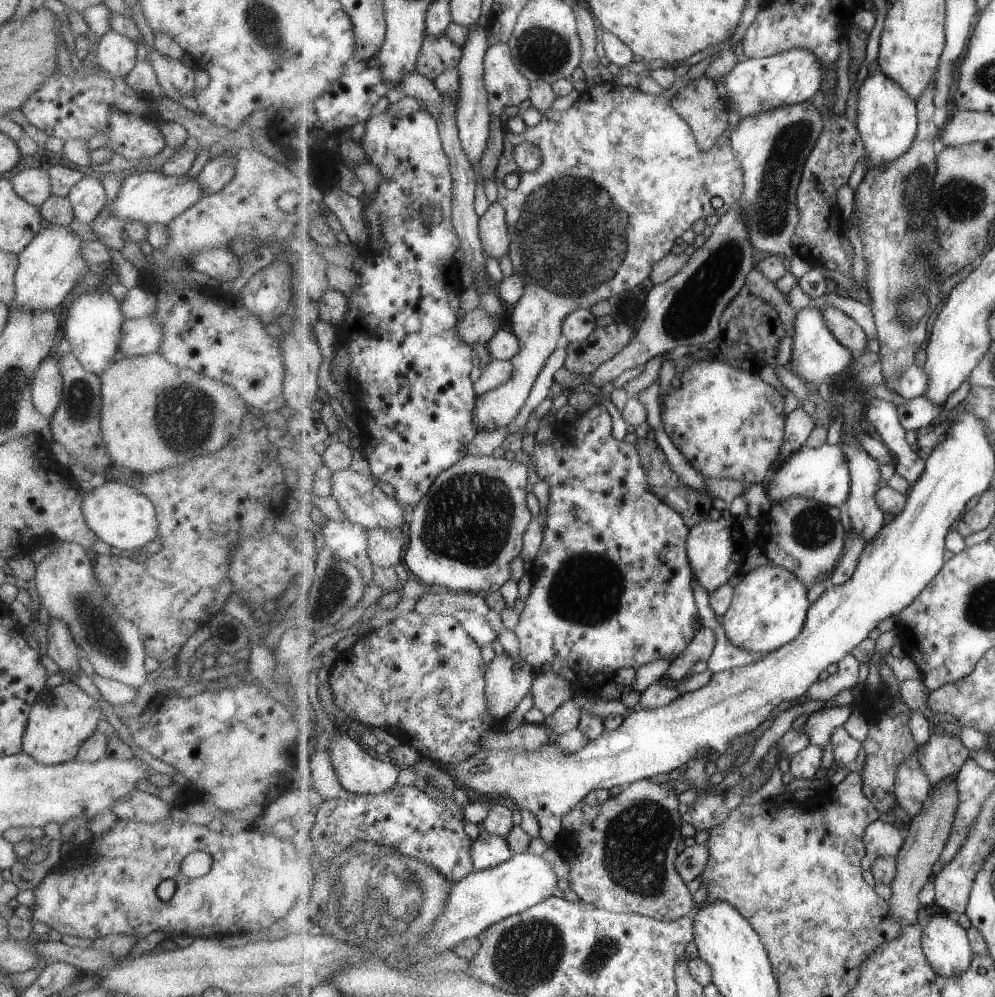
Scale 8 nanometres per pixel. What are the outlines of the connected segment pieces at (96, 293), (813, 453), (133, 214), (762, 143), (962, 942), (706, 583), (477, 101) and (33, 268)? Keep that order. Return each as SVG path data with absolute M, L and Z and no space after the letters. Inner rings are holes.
M87 289L71 301L65 319L60 320L62 336L69 342L70 353L75 355L85 370L99 376L109 365L107 361L118 350L120 326L125 320L119 303L108 290Z
M826 443L819 448L805 446L794 452L768 481L765 493L772 505L798 496L824 502L829 507L837 507L841 506L843 502L848 502L852 487L852 476L846 452L839 444L829 445Z
M140 170L128 171L121 180L117 197L112 201L111 212L120 220L139 221L144 225L153 225L161 223L166 225L172 221L179 213L194 205L204 192L196 177L181 175L169 176L157 170Z
M809 100L740 118L739 125L731 133L729 139L733 148L738 152L737 160L744 172L744 189L741 196L732 205L732 210L735 209L743 215L747 223L749 238L756 250L763 250L771 255L780 255L789 259L796 255L795 228L801 218L801 214L797 210L797 188L799 188L807 159L823 129L823 115Z
M935 913L923 927L922 947L940 980L959 976L974 960L967 930L947 913Z
M711 516L690 529L688 538L688 557L694 570L694 576L710 594L720 586L726 585L733 576L740 574L740 568L755 541L745 538L741 522L737 519Z
M485 25L469 32L463 45L464 55L462 61L457 66L459 74L459 96L458 103L456 104L456 117L460 130L460 139L471 162L477 162L479 158L481 160L482 154L486 152L487 143L491 136L490 124L492 112L486 82L484 81L486 73L484 58L491 45L489 33Z
M49 223L33 236L31 242L17 255L17 270L14 274L14 298L9 309L52 310L58 311L58 304L64 296L78 284L80 277L89 266L81 252L84 244L79 236L73 234L68 225Z

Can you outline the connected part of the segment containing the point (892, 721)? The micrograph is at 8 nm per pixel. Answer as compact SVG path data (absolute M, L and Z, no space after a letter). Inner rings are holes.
M897 630L883 632L875 641L874 653L867 663L868 674L863 682L857 683L850 688L853 697L852 703L859 708L867 722L869 722L869 734L867 740L862 742L864 750L864 762L862 777L864 780L865 794L875 803L881 813L892 809L897 805L896 778L901 763L915 753L919 746L914 739L909 726L912 708L902 700L899 688L887 686L882 680L880 673L885 656L892 646L901 644L902 637Z

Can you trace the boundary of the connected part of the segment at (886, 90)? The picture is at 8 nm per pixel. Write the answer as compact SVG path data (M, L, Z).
M881 70L865 78L858 94L856 123L865 143L863 159L869 163L866 170L870 171L881 163L898 159L913 146L918 133L918 101Z

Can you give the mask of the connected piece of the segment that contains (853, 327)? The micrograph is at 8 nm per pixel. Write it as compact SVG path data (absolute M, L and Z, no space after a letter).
M828 307L824 310L824 317L831 332L854 354L861 354L867 348L867 333L851 316L842 310Z

